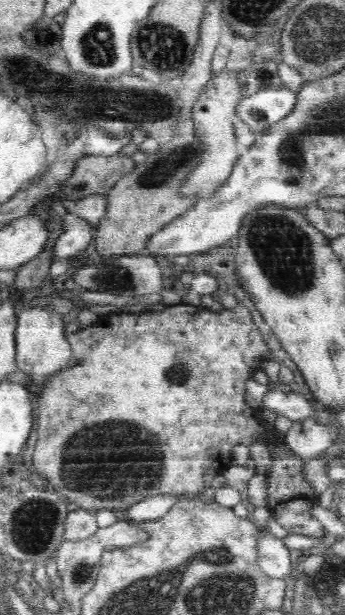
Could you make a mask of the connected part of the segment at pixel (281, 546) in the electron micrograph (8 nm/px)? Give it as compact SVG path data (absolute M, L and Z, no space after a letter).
M266 533L258 540L259 568L271 578L283 578L291 573L295 565L295 554L284 540Z

